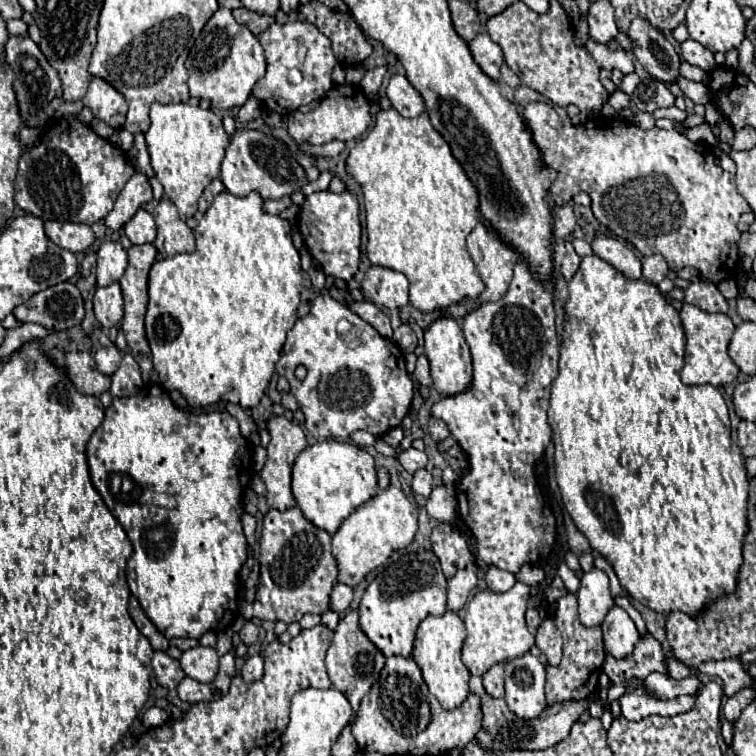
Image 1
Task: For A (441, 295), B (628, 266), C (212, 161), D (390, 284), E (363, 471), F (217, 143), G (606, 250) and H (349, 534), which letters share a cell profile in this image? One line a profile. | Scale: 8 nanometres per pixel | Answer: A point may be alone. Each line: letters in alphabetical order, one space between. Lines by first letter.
A
B G
C F
D
E
H

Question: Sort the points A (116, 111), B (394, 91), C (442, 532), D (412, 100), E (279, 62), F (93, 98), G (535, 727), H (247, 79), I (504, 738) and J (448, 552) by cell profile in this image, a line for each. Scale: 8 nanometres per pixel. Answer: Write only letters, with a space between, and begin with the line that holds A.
A F
B D
C J
E
G I
H

